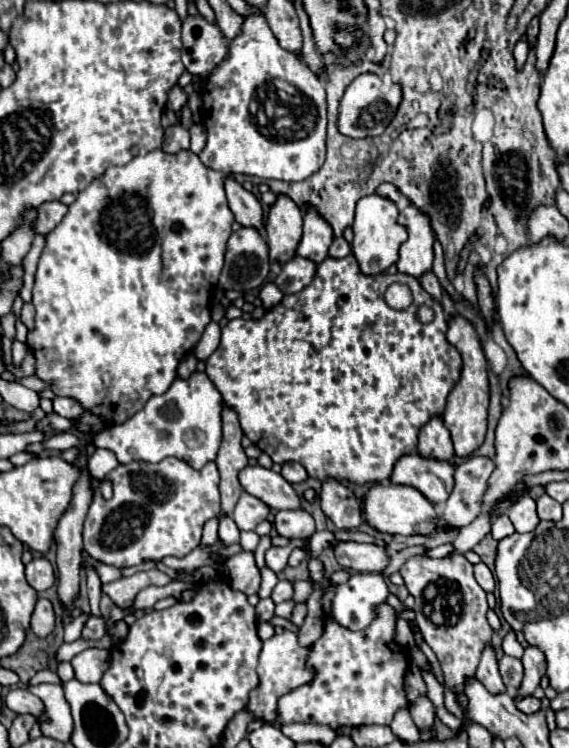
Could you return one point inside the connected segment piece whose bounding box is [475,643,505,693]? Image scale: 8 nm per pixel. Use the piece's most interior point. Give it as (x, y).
(487, 673)

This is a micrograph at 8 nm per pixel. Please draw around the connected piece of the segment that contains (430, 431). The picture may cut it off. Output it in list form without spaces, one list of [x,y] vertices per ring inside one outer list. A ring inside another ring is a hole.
[[[441,415],[431,417],[419,431],[419,447],[417,451],[423,457],[435,457],[443,461],[451,461],[453,445],[451,445],[451,435],[443,423]]]

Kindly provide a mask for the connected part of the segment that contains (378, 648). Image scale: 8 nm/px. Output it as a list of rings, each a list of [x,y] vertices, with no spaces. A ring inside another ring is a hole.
[[[381,605],[377,609],[379,617],[365,629],[365,631],[349,631],[343,629],[339,623],[325,619],[325,633],[321,639],[311,647],[309,665],[315,667],[317,677],[313,683],[303,685],[279,699],[279,717],[277,725],[287,723],[321,723],[329,725],[331,729],[339,727],[363,727],[363,725],[389,725],[395,711],[407,705],[405,691],[403,691],[403,677],[409,667],[407,649],[395,643],[395,613],[389,605]]]

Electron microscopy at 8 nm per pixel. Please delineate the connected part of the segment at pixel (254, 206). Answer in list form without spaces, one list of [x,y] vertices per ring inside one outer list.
[[[225,179],[225,193],[229,201],[229,209],[235,215],[235,221],[241,223],[243,227],[253,227],[265,237],[265,227],[263,227],[263,207],[257,201],[257,197],[249,191],[245,191],[237,181]]]

